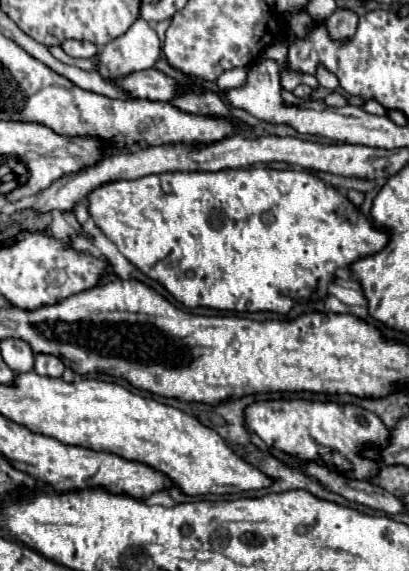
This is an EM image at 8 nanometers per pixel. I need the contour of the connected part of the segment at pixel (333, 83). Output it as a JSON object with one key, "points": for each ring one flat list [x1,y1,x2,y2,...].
{"points":[[322,65,318,67,315,76,318,79,320,85,330,92,336,90,336,88,339,86,339,81,336,76,329,70,326,70,326,68]]}

